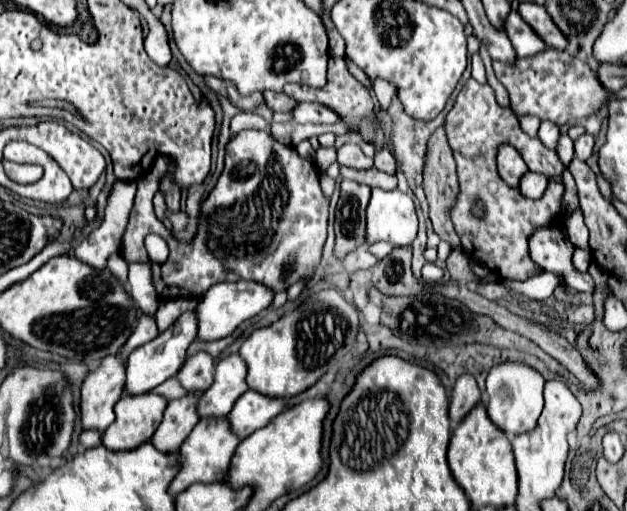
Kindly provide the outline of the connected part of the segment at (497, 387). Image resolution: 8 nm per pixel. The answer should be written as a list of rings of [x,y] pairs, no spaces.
[[[501,363],[487,377],[487,415],[507,435],[515,437],[531,431],[543,409],[543,377],[523,363]]]

